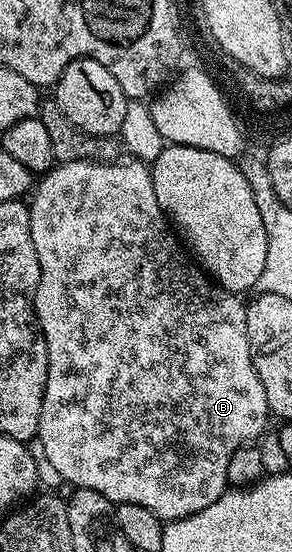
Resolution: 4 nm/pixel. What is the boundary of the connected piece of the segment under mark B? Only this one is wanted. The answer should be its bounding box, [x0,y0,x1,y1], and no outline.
[29,160,269,523]

